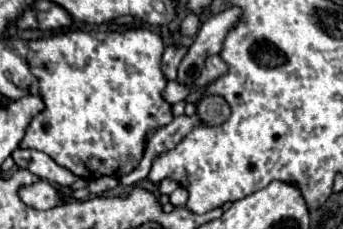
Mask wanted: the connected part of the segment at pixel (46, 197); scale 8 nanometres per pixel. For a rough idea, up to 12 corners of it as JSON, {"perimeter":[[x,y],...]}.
{"perimeter":[[39,179],[19,187],[21,201],[33,209],[61,203],[57,189]]}

